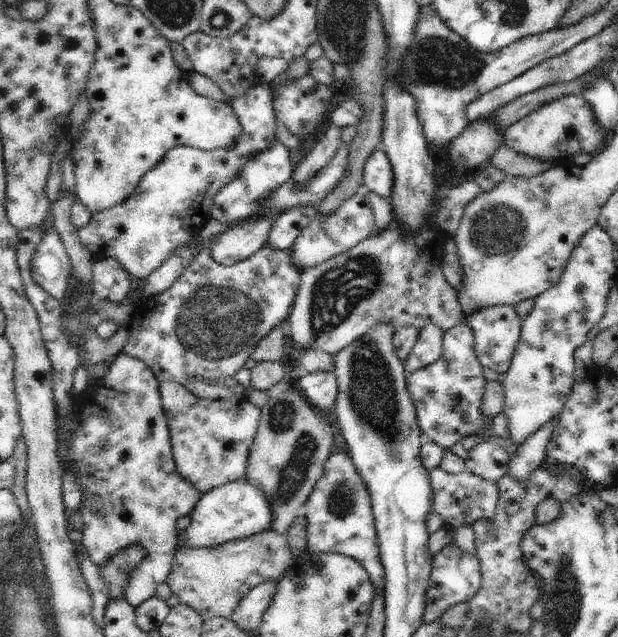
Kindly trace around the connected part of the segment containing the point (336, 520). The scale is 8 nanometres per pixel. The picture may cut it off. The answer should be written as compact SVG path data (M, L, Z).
M348 451L333 453L328 458L322 476L305 504L307 550L312 554L339 553L354 558L368 572L374 589L384 590L385 572L378 550L370 494Z

